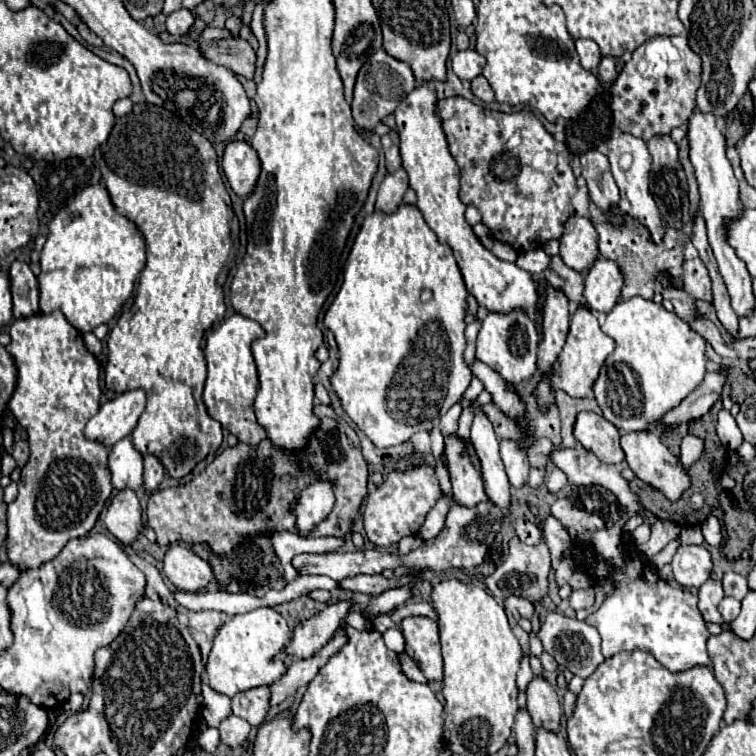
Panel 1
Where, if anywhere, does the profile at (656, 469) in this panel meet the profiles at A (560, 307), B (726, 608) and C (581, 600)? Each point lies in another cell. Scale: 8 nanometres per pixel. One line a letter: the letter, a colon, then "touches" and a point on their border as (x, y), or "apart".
A: apart
B: apart
C: apart

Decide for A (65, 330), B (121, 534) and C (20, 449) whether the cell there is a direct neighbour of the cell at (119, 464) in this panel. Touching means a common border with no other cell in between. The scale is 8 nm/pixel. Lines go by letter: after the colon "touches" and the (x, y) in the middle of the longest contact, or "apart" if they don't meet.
A: touches (109, 469)
B: touches (128, 489)
C: apart

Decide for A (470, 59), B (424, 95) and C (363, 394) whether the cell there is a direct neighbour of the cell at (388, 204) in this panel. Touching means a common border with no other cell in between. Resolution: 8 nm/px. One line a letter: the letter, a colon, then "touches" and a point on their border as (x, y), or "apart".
A: apart
B: touches (407, 175)
C: touches (388, 212)

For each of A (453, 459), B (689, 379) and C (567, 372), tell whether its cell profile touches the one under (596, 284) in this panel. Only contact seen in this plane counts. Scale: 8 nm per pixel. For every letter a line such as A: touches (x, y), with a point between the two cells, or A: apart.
A: apart
B: touches (611, 309)
C: touches (590, 309)

